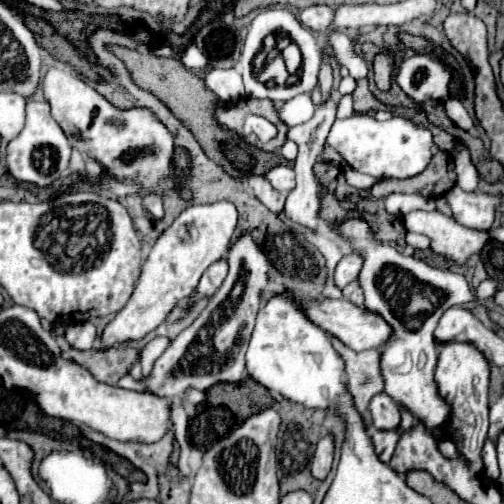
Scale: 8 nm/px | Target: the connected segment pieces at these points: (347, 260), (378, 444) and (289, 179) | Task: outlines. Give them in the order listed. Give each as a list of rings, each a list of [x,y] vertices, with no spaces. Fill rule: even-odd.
[[[348,254],[348,256],[344,256],[344,258],[338,262],[336,270],[334,270],[334,284],[336,284],[338,288],[344,288],[344,286],[348,286],[350,282],[354,282],[354,280],[358,278],[360,266],[362,266],[362,256],[358,256],[358,254]]]
[[[396,428],[396,430],[374,430],[372,432],[372,442],[374,442],[376,454],[380,456],[382,462],[390,462],[398,438],[400,438],[400,428]]]
[[[276,166],[266,174],[268,182],[278,190],[278,192],[290,192],[294,190],[296,182],[294,182],[294,170],[290,166]]]

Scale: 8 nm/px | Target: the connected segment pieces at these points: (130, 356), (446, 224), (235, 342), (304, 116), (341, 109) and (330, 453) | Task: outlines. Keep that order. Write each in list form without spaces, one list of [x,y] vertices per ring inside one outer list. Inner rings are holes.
[[[68,348],[64,356],[88,368],[92,376],[104,384],[116,384],[124,374],[128,374],[130,366],[140,358],[138,350],[134,348],[110,348],[104,352],[98,348],[88,352]]]
[[[410,212],[404,216],[404,228],[408,232],[426,234],[432,240],[430,248],[452,260],[456,266],[466,266],[470,256],[478,254],[490,240],[488,232],[460,226],[456,220],[440,212]]]
[[[244,234],[228,250],[230,272],[200,316],[180,332],[154,362],[150,376],[142,378],[146,392],[180,398],[188,388],[208,390],[216,382],[242,382],[246,378],[244,352],[260,310],[260,294],[268,286],[268,258],[250,234]]]
[[[300,94],[284,104],[282,110],[278,110],[280,120],[288,127],[294,127],[300,122],[306,122],[312,118],[316,106],[312,102],[310,94]]]
[[[346,94],[340,98],[340,104],[338,104],[338,118],[350,118],[354,114],[352,110],[352,96]]]
[[[326,434],[320,438],[318,450],[312,460],[312,476],[316,480],[324,480],[328,476],[328,472],[332,468],[332,458],[334,458],[334,442],[332,442],[332,436]]]

